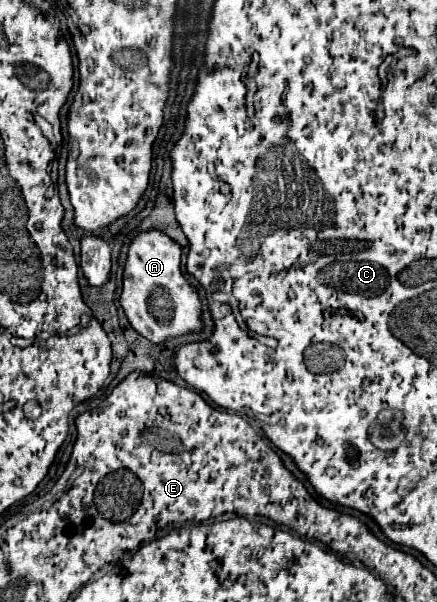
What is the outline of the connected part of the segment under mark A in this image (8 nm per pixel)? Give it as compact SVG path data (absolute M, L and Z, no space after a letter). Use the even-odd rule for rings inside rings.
M141 232L131 242L123 272L121 306L129 324L153 344L165 344L167 340L199 334L203 330L197 288L185 278L185 274L181 274L181 248L165 232Z

